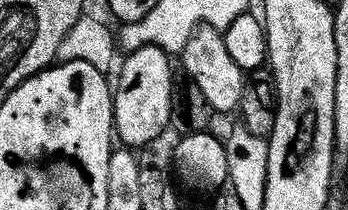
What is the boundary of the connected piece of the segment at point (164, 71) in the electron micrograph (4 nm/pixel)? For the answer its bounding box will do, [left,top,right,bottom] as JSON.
[112,45,174,146]

